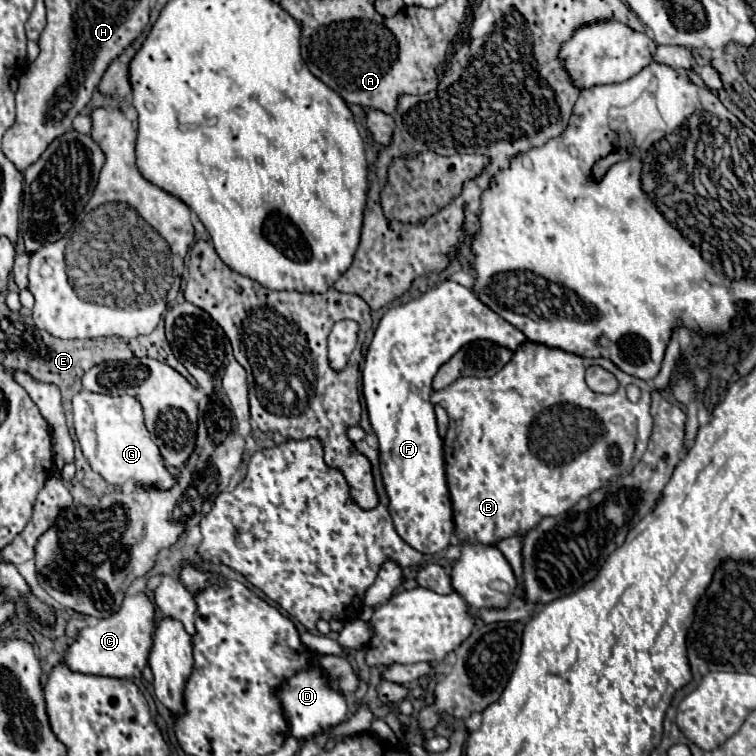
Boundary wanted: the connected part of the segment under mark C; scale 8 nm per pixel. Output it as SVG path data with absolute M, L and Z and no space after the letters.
M139 592L137 596L127 596L117 614L83 628L79 636L65 648L61 662L67 664L73 672L81 672L81 674L141 678L141 672L147 666L147 658L151 650L153 616L155 616L153 604L145 592Z

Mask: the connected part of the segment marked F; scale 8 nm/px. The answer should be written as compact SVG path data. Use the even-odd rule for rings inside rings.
M443 280L419 298L391 306L379 320L365 354L363 396L373 432L379 440L379 470L389 496L389 512L397 534L423 554L445 550L455 530L445 480L443 440L437 434L435 412L429 400L431 382L437 370L461 346L473 340L491 340L517 350L527 338L479 302L469 288L453 280Z

